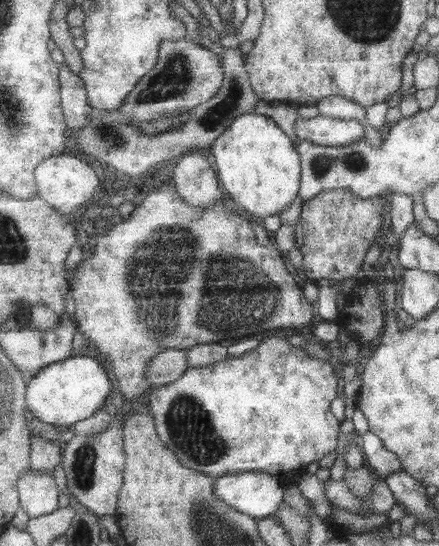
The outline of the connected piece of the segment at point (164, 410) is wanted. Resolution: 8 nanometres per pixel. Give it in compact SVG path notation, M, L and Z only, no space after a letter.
M268 337L264 339L258 349L248 351L243 356L229 355L224 361L206 367L190 367L188 373L178 381L172 382L162 387L155 387L151 392L151 411L157 419L157 429L165 444L177 452L178 459L189 468L206 472L215 479L226 475L240 474L242 472L266 472L276 475L281 481L286 481L294 474L303 475L305 468L310 463L316 463L324 459L326 455L337 452L341 445L341 424L338 417L332 413L332 401L338 399L338 377L334 372L334 367L330 362L318 357L310 356L303 346L295 347L288 342L287 337Z

